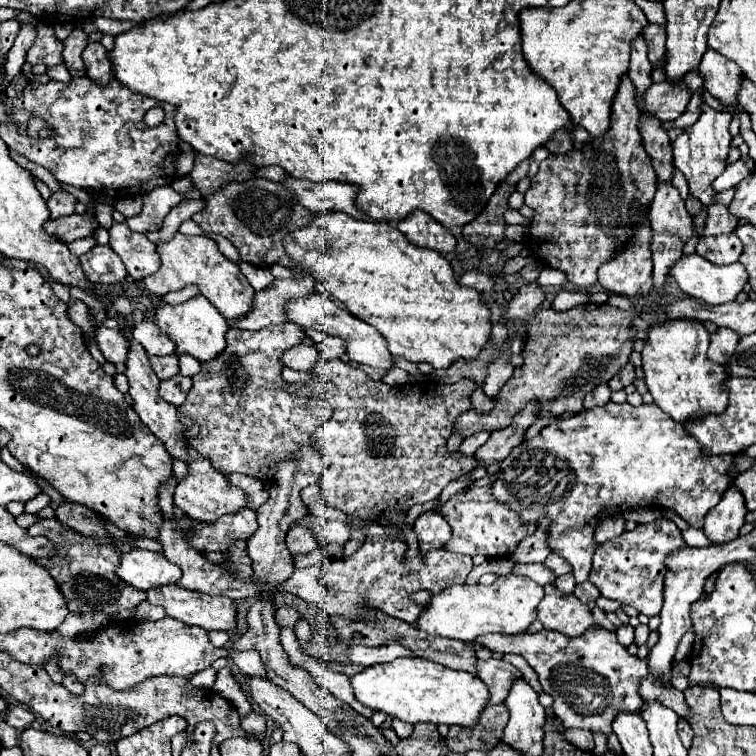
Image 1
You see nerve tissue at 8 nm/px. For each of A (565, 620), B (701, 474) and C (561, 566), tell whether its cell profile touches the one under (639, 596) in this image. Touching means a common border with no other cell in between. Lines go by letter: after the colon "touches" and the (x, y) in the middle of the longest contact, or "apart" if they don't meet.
A: apart
B: touches (591, 562)
C: apart

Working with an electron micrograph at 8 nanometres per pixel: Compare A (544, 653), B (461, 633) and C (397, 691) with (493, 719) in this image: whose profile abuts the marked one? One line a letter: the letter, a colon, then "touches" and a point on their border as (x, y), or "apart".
A: apart
B: apart
C: touches (475, 725)

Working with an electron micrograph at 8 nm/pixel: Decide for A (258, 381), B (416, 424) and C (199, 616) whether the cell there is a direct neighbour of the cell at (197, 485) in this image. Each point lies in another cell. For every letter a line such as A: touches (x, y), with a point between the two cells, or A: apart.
A: touches (208, 459)
B: apart
C: apart

